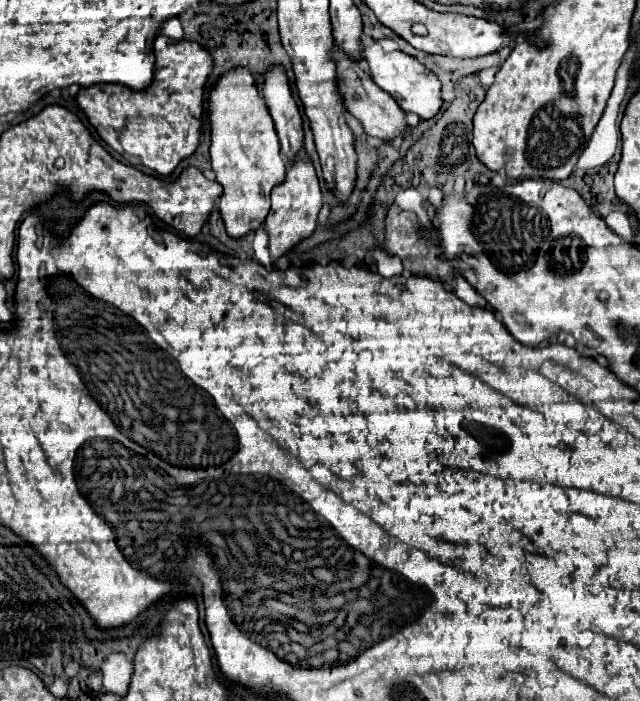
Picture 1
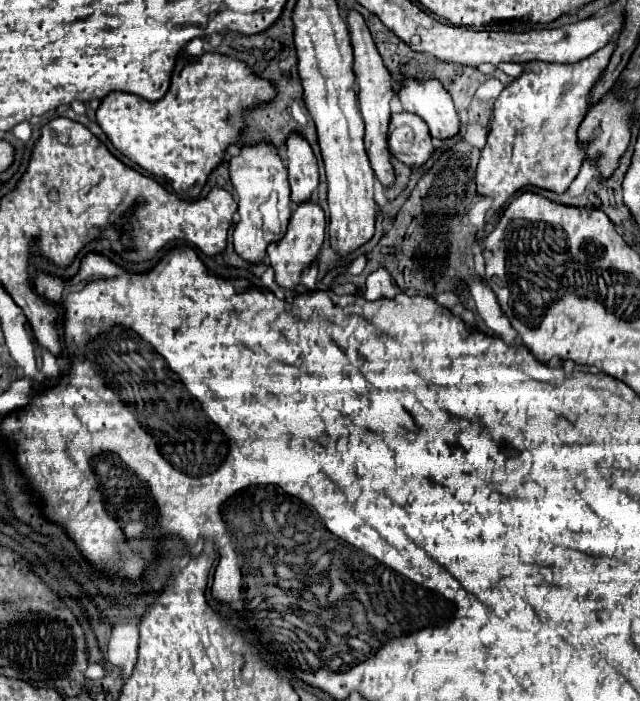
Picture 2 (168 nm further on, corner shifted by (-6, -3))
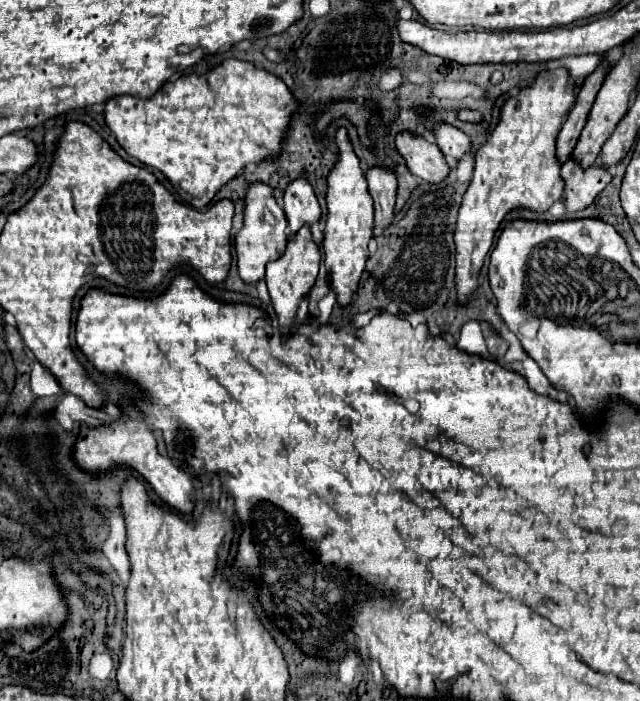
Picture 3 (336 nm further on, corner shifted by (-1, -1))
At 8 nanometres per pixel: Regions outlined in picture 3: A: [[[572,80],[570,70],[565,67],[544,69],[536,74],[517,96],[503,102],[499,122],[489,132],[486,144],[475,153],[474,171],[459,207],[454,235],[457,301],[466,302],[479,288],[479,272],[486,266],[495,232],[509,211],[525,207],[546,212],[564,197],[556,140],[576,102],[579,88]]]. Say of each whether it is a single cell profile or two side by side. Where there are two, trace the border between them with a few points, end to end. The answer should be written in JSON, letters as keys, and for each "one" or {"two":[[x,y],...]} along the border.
{"A":"one"}

